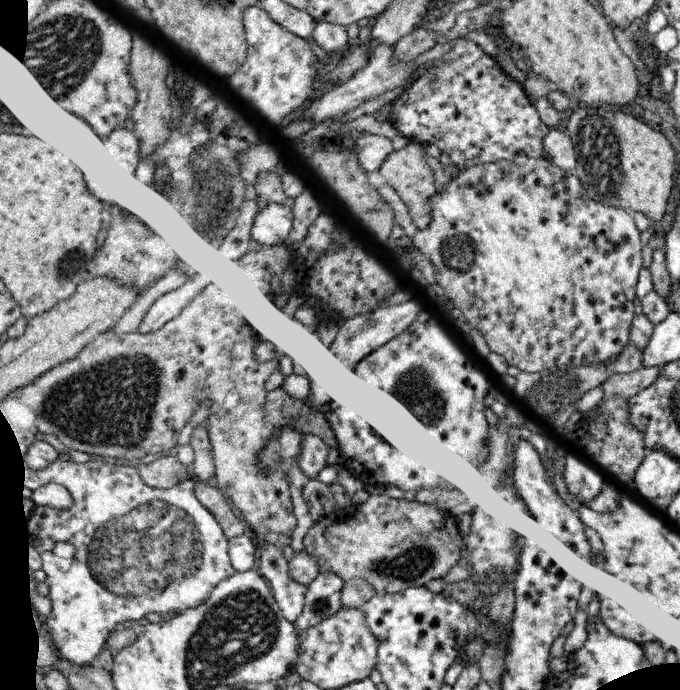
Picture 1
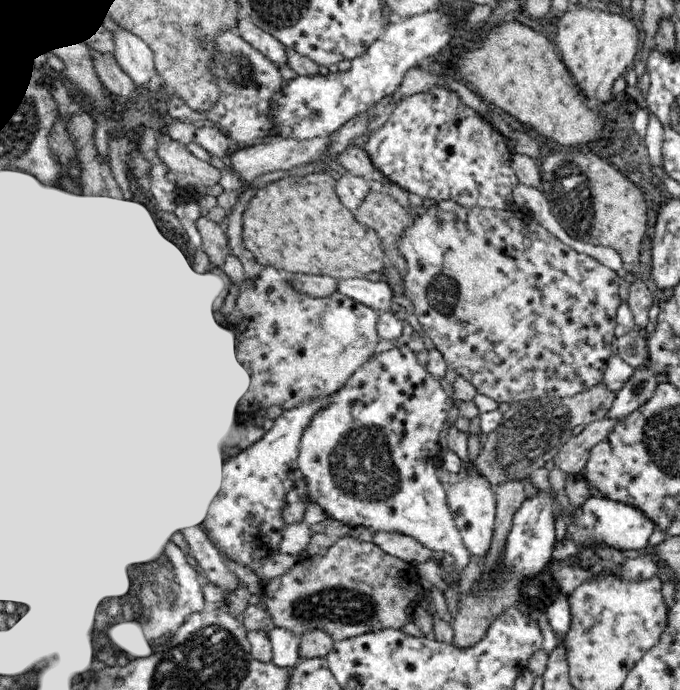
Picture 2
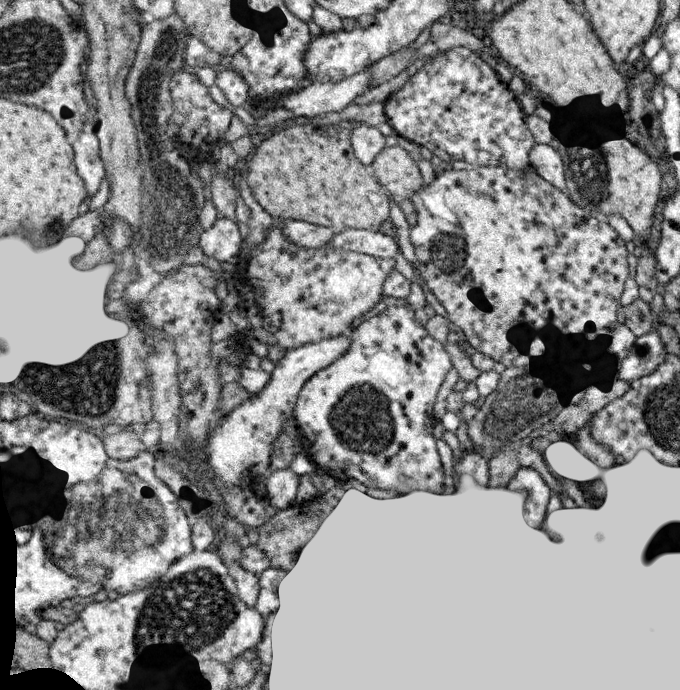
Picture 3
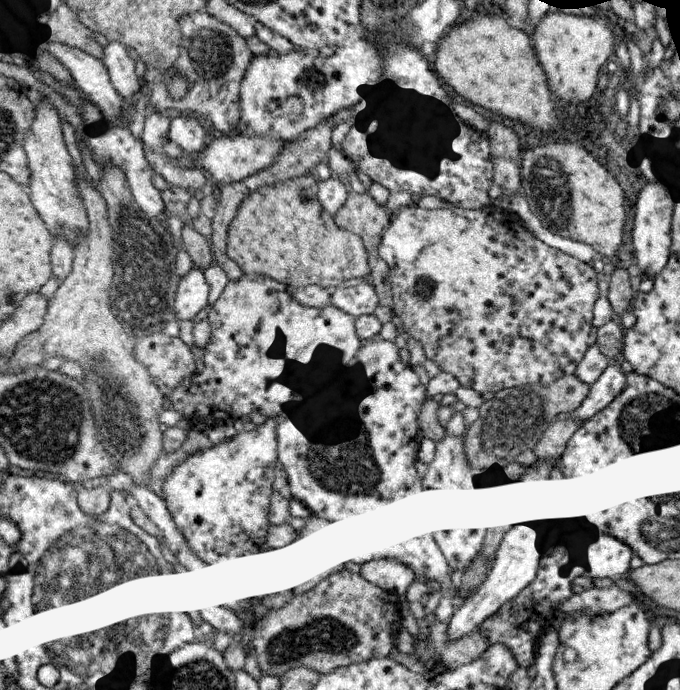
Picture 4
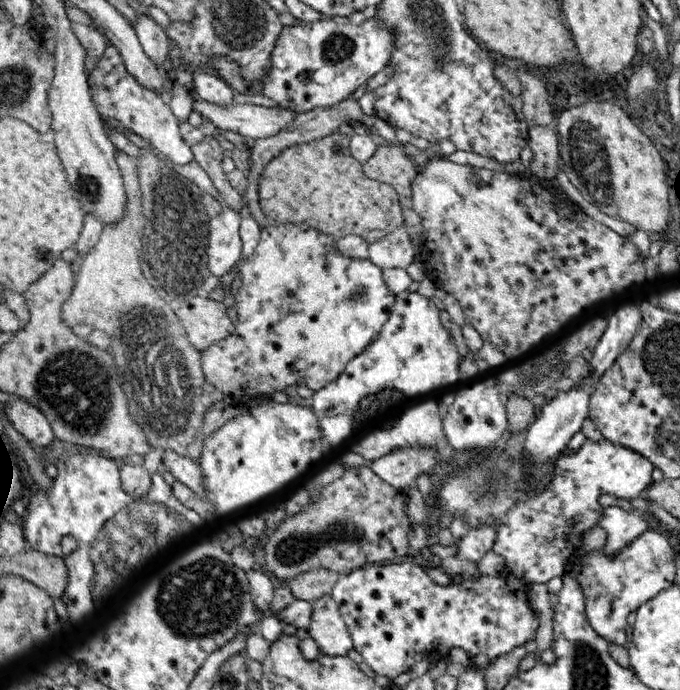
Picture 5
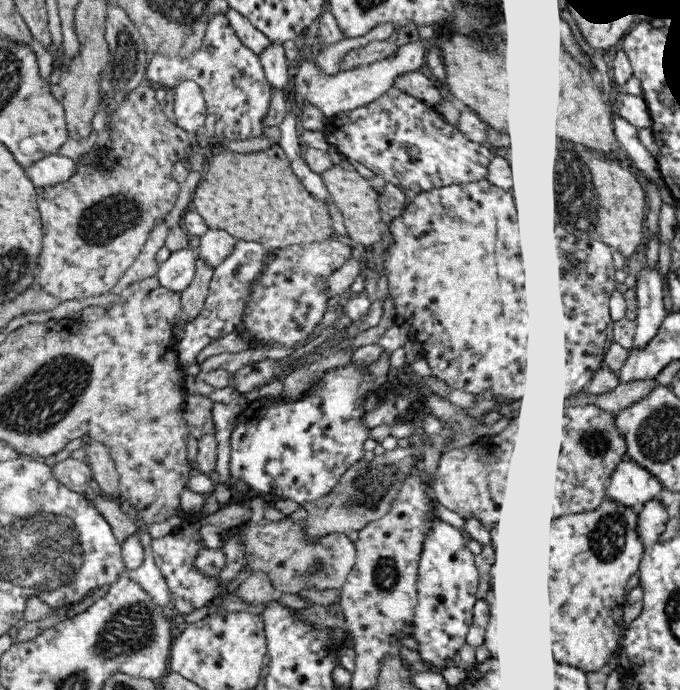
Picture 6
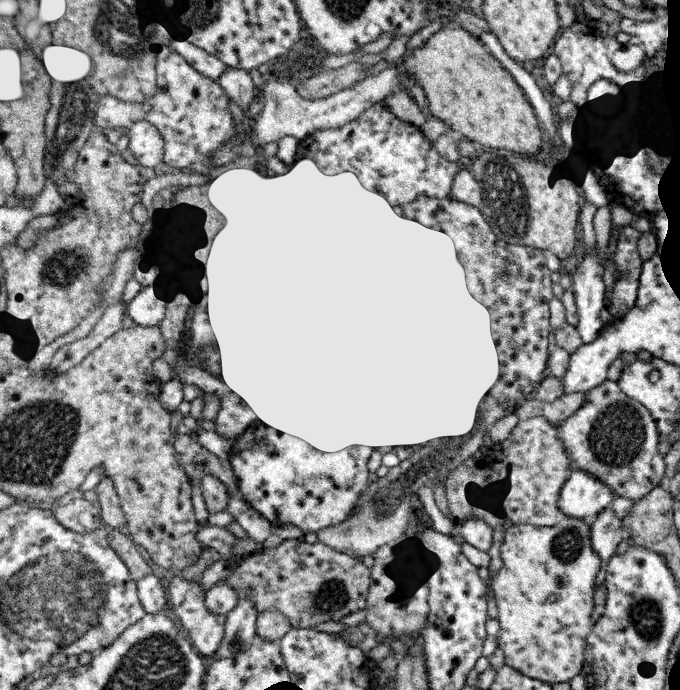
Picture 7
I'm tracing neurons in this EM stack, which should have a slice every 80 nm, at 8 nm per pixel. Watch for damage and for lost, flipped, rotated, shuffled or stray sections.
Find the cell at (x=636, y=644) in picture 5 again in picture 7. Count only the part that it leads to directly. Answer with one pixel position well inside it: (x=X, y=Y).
(x=624, y=665)

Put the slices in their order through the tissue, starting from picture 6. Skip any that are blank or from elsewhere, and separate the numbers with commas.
6, 7, 1, 3, 2, 4, 5

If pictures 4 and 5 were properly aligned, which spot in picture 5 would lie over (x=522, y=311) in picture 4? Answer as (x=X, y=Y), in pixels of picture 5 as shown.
(x=565, y=286)

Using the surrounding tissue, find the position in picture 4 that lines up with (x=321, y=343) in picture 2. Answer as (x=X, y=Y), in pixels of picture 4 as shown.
(x=301, y=350)

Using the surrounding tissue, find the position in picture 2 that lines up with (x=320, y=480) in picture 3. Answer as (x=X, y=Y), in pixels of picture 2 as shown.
(x=324, y=529)

